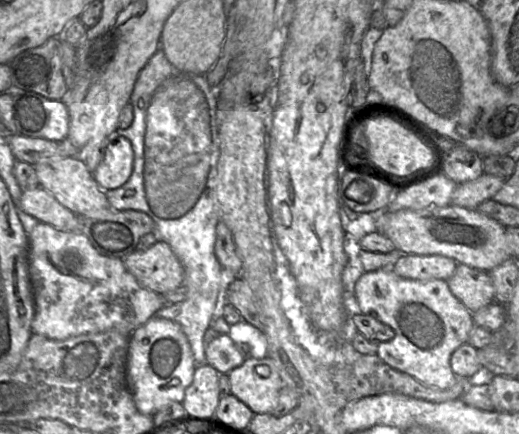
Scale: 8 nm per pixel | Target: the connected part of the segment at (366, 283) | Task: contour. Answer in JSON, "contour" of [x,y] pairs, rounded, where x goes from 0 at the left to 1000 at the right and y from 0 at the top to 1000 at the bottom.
{"contour":[[[736,618],[723,624],[703,627],[688,647],[684,657],[682,677],[694,707],[696,724],[721,728],[726,737],[750,751],[759,763],[757,781],[746,788],[728,790],[726,818],[738,834],[742,834],[753,848],[776,857],[780,862],[786,862],[796,871],[800,871],[802,876],[805,876],[807,880],[829,892],[840,892],[855,899],[869,894],[882,882],[884,871],[873,859],[869,850],[867,839],[869,820],[881,802],[884,802],[890,793],[900,790],[904,786],[904,774],[909,758],[915,753],[915,744],[911,740],[909,721],[882,687],[879,687],[871,677],[861,647],[842,643],[834,645],[782,643],[761,631],[755,618]]]}

